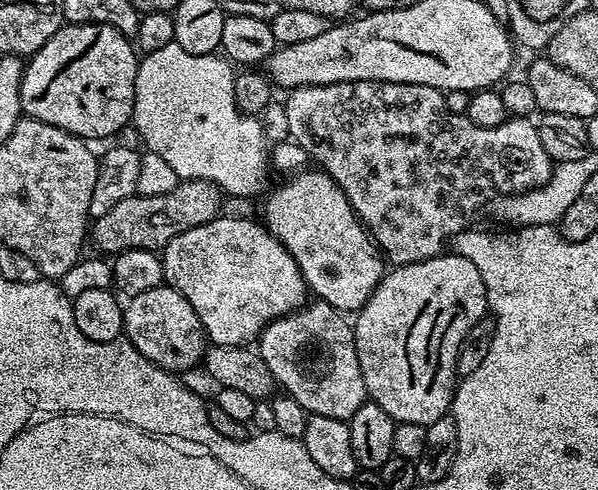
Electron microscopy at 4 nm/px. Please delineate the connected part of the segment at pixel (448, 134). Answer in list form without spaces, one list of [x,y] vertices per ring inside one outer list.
[[[337,82],[336,84],[320,84],[319,86],[297,86],[289,91],[286,97],[286,130],[289,137],[300,148],[304,148],[307,159],[314,158],[319,167],[334,179],[336,185],[346,194],[358,217],[362,219],[370,231],[379,251],[387,259],[391,258],[394,266],[412,264],[420,260],[428,260],[443,253],[448,243],[461,230],[471,225],[470,217],[489,207],[499,196],[522,194],[525,190],[535,190],[549,180],[552,163],[548,152],[544,152],[544,143],[540,140],[537,125],[530,118],[511,117],[496,128],[480,128],[480,124],[472,124],[465,114],[457,114],[448,108],[446,94],[443,91],[424,84],[404,84],[403,82]]]

